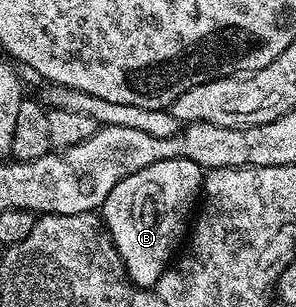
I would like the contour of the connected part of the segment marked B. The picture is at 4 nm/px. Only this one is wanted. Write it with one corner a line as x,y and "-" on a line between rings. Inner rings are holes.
175,157
129,174
109,191
101,206
101,221
127,270
128,278
136,286
154,286
172,260
171,244
175,241
175,228
191,201
191,192
194,189
196,192
200,177
199,166
194,165
188,157

